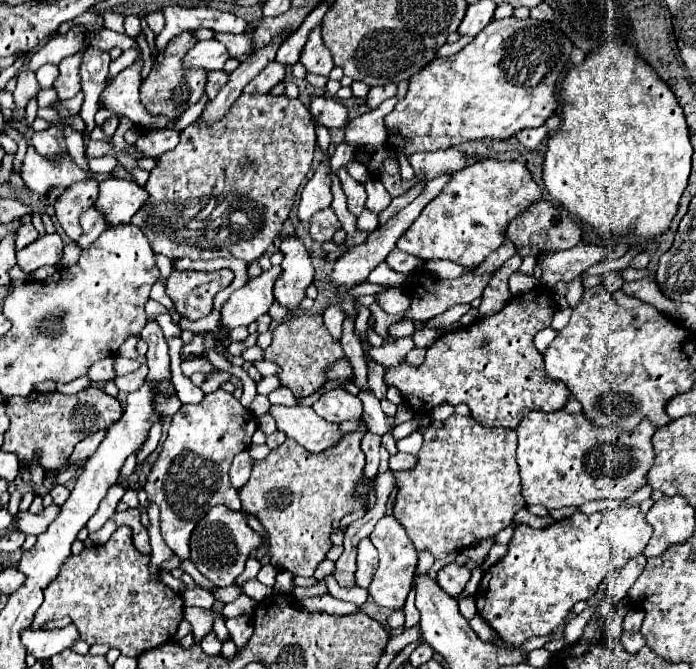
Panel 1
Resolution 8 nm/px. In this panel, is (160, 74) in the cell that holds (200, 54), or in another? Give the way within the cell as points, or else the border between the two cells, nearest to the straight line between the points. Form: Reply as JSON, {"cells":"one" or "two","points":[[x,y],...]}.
{"cells":"two","points":[[198,42],[185,55],[182,64],[184,65],[184,68],[201,68],[205,69],[205,71],[208,72]]}

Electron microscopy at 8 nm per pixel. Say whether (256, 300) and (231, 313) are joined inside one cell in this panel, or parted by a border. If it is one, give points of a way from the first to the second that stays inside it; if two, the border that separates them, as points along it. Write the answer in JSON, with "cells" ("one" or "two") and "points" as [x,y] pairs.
{"cells":"one","points":[[240,301]]}

